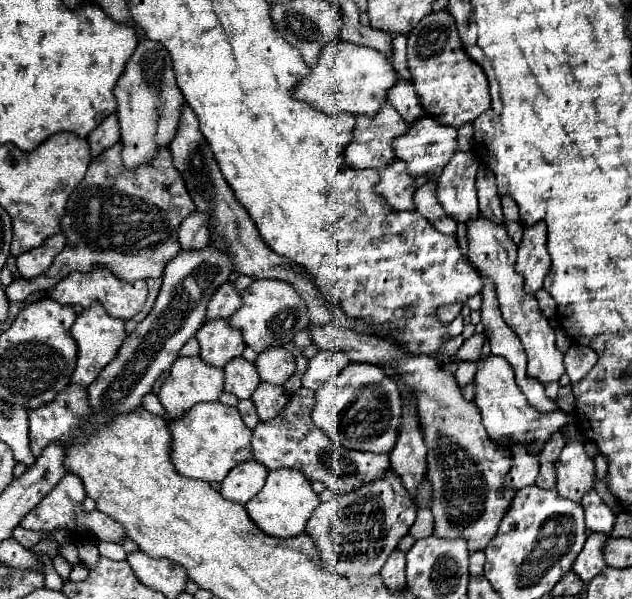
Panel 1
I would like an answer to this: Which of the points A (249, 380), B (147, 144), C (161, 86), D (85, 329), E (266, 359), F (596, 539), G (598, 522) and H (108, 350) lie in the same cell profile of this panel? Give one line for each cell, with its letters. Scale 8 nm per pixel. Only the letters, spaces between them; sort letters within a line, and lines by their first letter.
A
B C
D H
E
F
G

